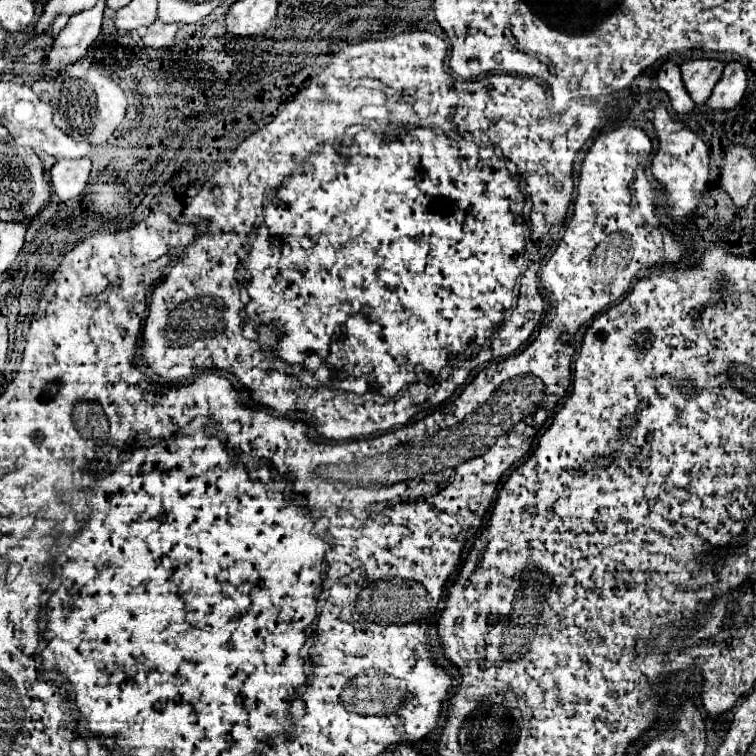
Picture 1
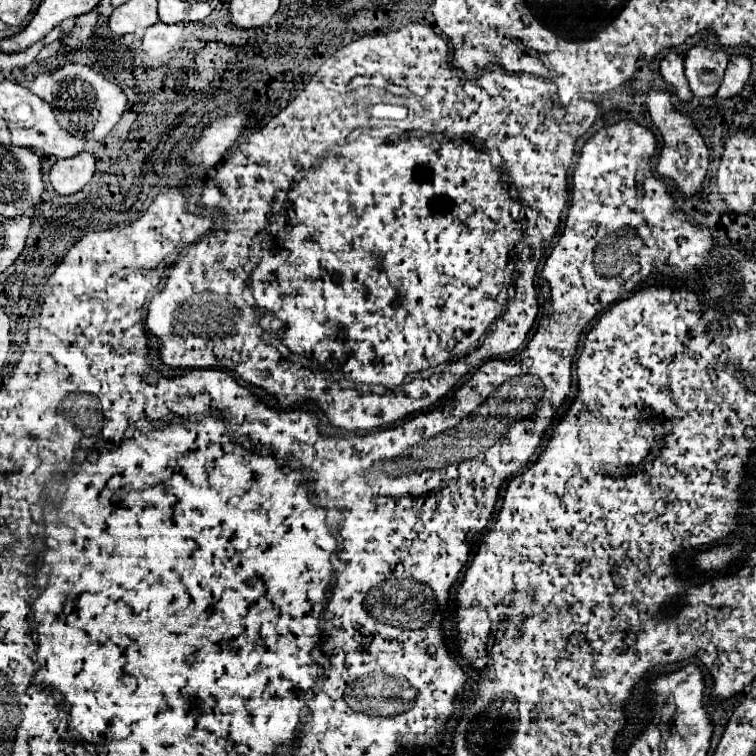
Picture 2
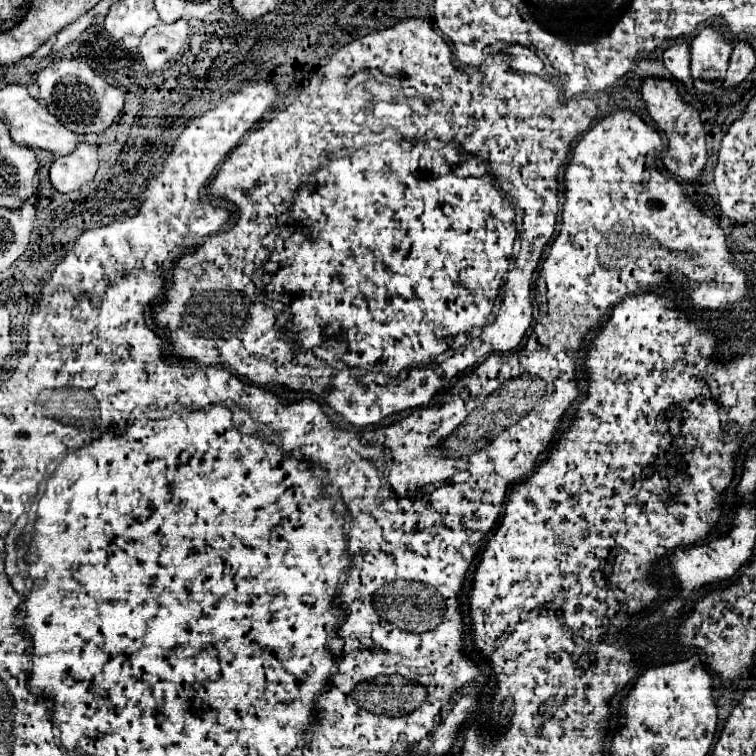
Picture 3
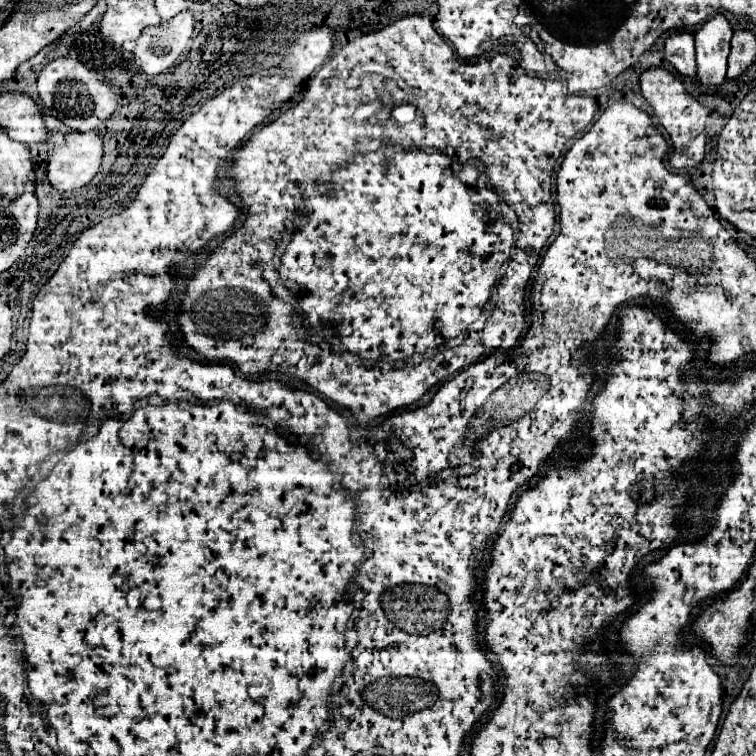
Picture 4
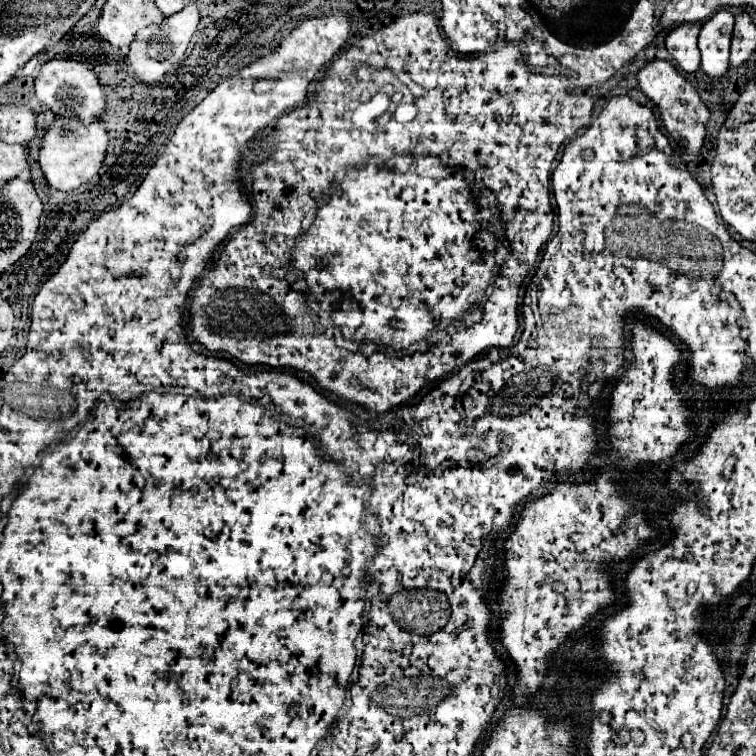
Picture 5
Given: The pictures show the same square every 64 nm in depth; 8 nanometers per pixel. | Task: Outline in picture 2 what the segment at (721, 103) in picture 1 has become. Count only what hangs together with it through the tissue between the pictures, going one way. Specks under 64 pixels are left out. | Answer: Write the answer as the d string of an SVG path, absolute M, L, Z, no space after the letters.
M740 54L740 56L730 56L728 60L728 68L724 74L724 80L716 92L718 98L734 98L740 94L740 90L744 88L748 76L750 76L750 58Z

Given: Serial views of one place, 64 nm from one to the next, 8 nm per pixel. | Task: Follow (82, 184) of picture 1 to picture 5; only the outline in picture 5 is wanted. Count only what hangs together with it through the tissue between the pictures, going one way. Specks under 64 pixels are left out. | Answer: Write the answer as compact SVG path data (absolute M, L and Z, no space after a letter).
M56 116L54 126L48 132L44 132L38 164L52 188L64 190L64 192L76 190L92 176L98 174L102 160L106 156L106 146L108 146L108 134L100 120L92 122L90 126L84 126L76 118Z

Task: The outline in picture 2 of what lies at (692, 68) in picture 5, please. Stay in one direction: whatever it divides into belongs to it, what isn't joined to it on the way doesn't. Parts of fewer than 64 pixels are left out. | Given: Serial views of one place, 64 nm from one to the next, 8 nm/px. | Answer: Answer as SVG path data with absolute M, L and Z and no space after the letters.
M668 52L660 62L660 74L668 86L674 88L678 100L690 102L692 90L688 88L688 80L684 80L684 58L676 52Z

